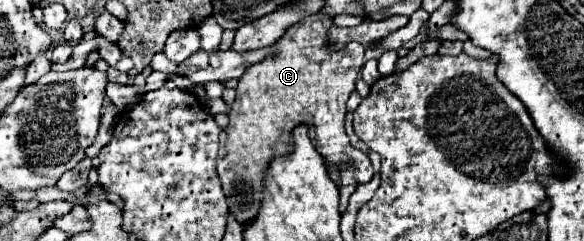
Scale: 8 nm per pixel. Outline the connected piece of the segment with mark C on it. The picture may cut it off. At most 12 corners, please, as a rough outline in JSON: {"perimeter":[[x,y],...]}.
{"perimeter":[[308,17],[250,67],[220,133],[218,177],[240,225],[264,171],[314,127],[328,167],[374,177],[346,101],[364,47],[330,51]]}

